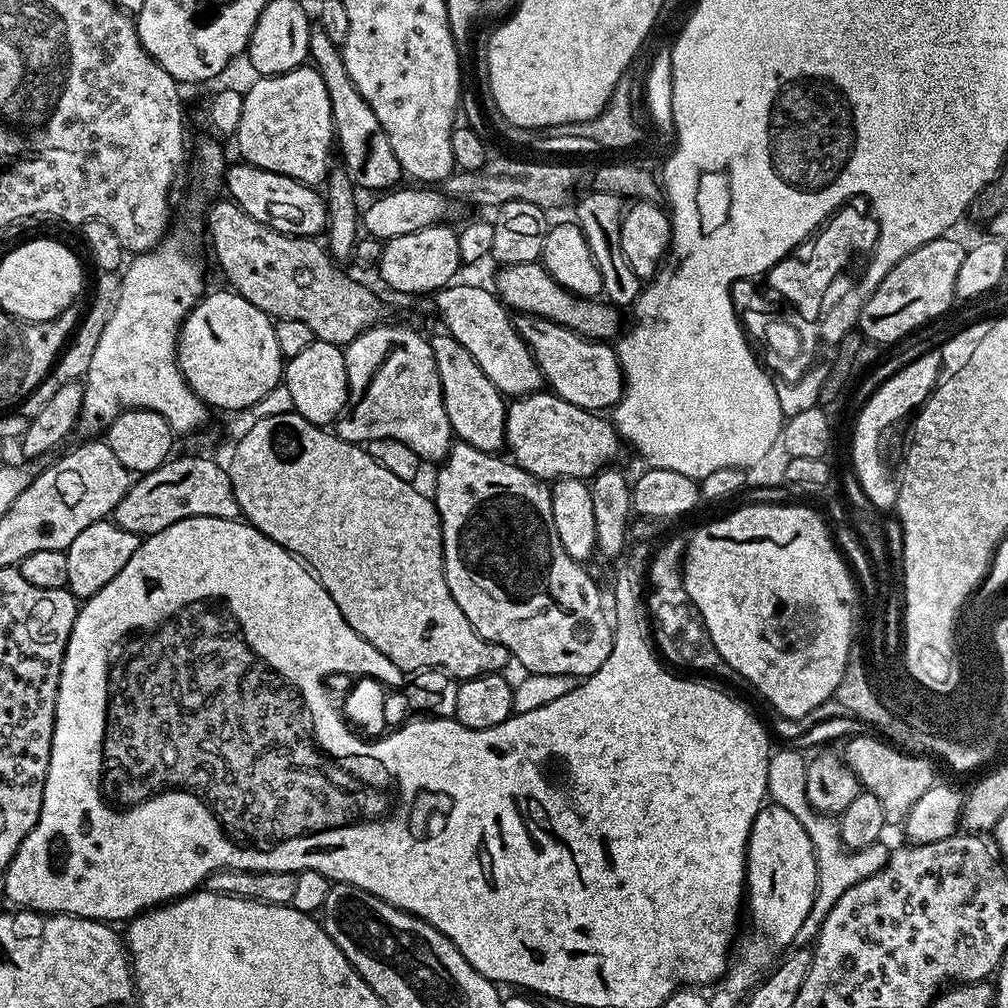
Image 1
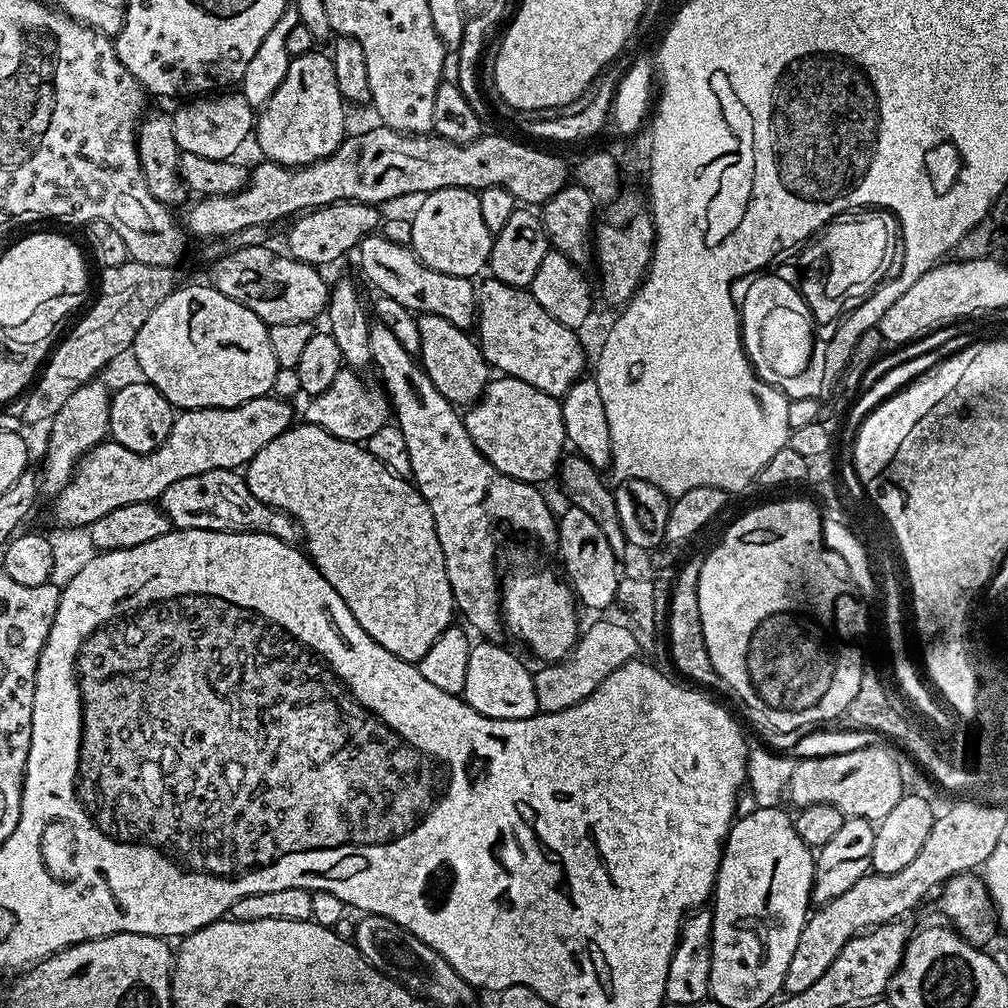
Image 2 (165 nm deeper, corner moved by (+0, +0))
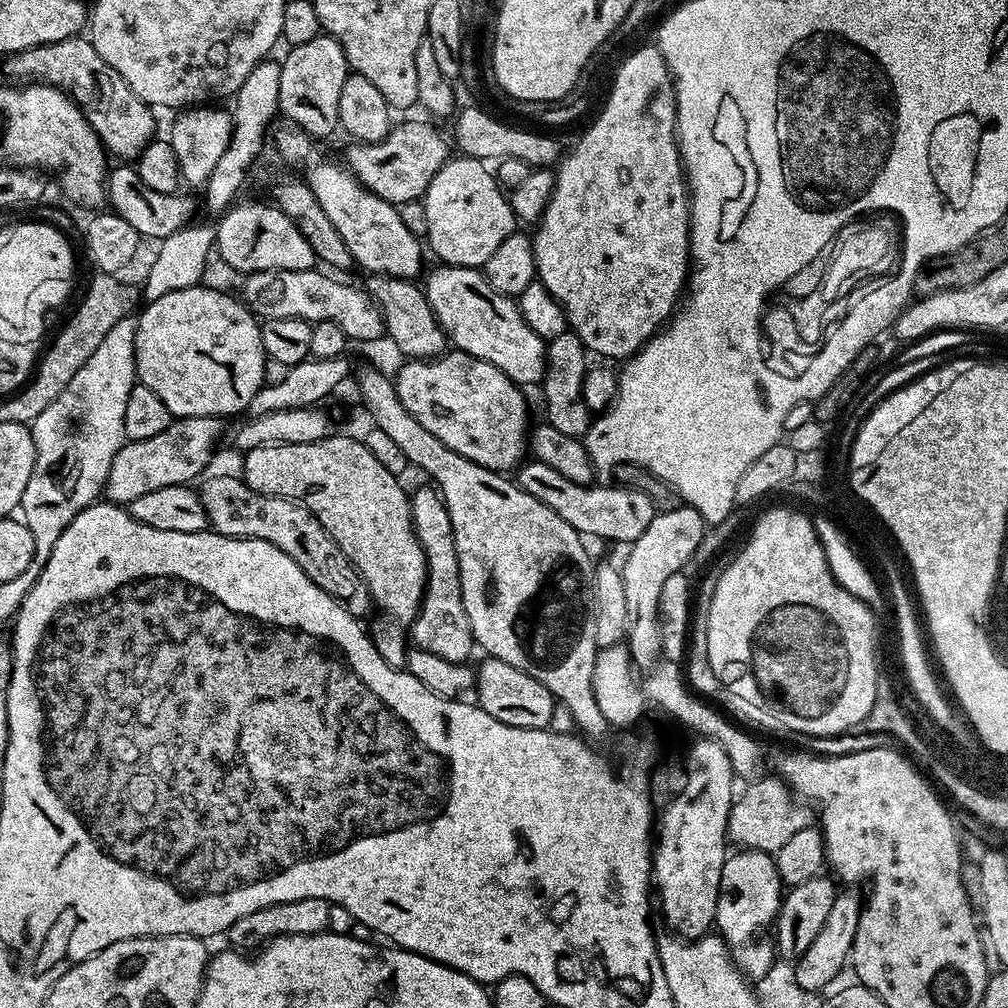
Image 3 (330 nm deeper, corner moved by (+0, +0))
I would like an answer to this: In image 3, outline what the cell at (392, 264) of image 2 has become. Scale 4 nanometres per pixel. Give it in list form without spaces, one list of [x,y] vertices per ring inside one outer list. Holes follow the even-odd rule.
[[[284,126],[276,136],[276,148],[280,151],[281,161],[289,160],[284,162],[289,165],[305,164],[308,167],[306,179],[310,190],[314,190],[314,198],[318,198],[330,222],[334,222],[338,234],[342,234],[342,242],[346,242],[353,261],[357,265],[361,264],[368,274],[416,280],[420,272],[421,241],[410,232],[399,216],[399,207],[364,188],[343,163],[324,160],[316,144],[313,137],[295,126]]]

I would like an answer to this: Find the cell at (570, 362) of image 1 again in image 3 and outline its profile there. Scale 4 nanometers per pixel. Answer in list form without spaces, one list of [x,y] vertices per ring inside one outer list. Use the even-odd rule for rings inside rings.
[[[441,263],[436,267],[440,268],[434,269],[433,272],[429,274],[428,281],[423,281],[422,287],[426,294],[426,298],[430,302],[430,306],[434,310],[434,314],[438,318],[438,322],[442,326],[445,337],[447,337],[451,343],[453,340],[453,342],[456,343],[453,345],[455,345],[459,351],[470,354],[474,358],[482,358],[486,362],[498,366],[498,370],[502,370],[502,374],[509,376],[516,384],[521,386],[527,386],[527,384],[539,385],[544,378],[544,354],[546,351],[546,342],[538,334],[534,334],[534,330],[530,330],[530,326],[526,326],[526,318],[522,318],[519,303],[511,296],[498,294],[498,290],[494,290],[494,286],[490,286],[490,282],[486,282],[486,278],[480,268],[463,268],[462,266],[454,266],[453,264],[445,263]]]

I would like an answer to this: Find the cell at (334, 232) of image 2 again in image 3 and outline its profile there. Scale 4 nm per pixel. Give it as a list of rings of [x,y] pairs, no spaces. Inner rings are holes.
[[[233,203],[215,225],[215,249],[234,270],[247,274],[266,270],[313,270],[317,267],[318,261],[310,242],[280,208],[271,203],[240,203]]]

